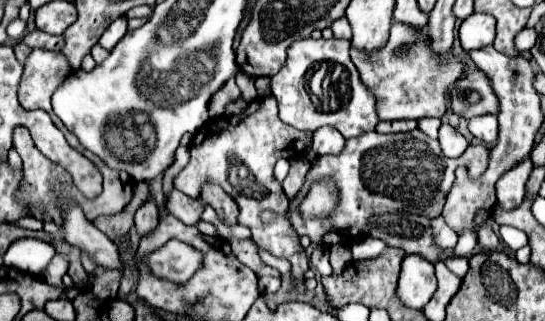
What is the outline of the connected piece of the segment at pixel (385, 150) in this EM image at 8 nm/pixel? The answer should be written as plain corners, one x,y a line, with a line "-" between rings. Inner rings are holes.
419,128
405,132
405,134
379,134
379,132
367,132
359,138
347,140
345,148
337,156
321,156
319,166
313,166
305,184
303,184
297,198
289,204
287,218
295,226
297,234
307,234
313,244
351,244
351,240
367,234
367,220
375,214
385,212
399,212
405,210
415,202
415,206
421,210
423,216
435,218
441,214
447,192
455,184
455,168
459,164
467,164
471,178
479,178
489,164
489,146
477,142
469,144
469,148
459,158
447,158
441,154
439,142
431,140
427,134
423,134
-
329,176
335,182
335,188
339,192
337,208
331,216
327,216
327,224
321,224
321,220
305,220
299,214
299,204
304,199
313,182

